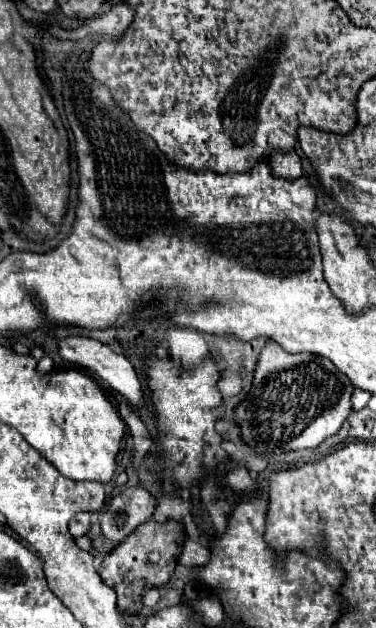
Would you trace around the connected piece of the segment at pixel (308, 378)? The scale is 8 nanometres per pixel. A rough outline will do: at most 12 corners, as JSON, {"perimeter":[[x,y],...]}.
{"perimeter":[[268,340],[236,408],[258,454],[316,448],[352,412],[328,358]]}

